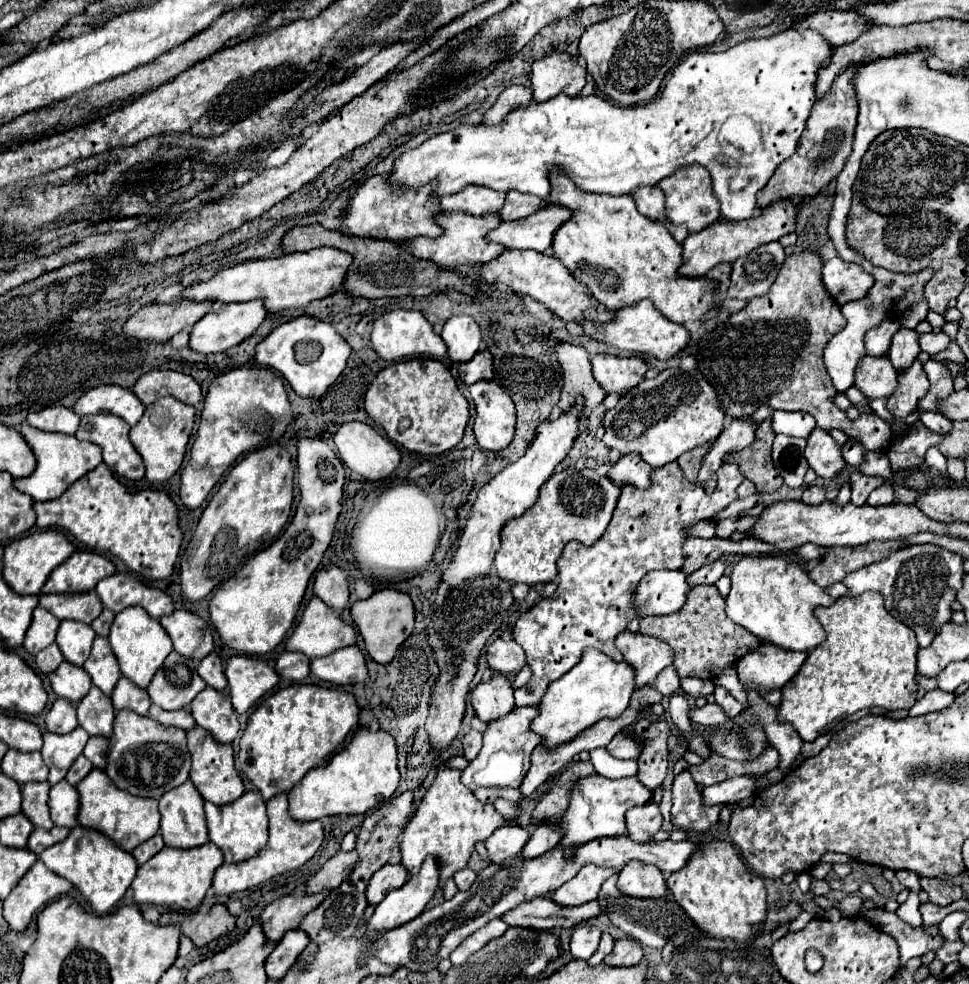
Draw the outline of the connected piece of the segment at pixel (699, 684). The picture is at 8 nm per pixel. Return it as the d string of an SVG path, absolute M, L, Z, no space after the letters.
M684 678L682 680L682 692L690 698L698 696L710 696L714 692L714 682L710 680L700 680L700 678Z

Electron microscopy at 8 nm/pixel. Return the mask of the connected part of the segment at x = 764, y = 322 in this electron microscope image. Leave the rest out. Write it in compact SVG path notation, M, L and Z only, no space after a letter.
M804 250L800 254L792 254L784 260L770 292L766 296L752 298L748 306L730 316L728 322L716 326L712 332L704 334L698 342L698 370L704 378L716 388L720 396L720 404L726 414L736 416L752 416L762 404L770 404L774 410L800 410L814 416L816 424L824 430L844 430L850 438L856 438L866 450L882 450L890 444L892 430L880 416L874 413L860 414L856 420L848 420L846 412L838 410L832 402L836 388L832 388L832 380L822 362L822 350L832 340L840 328L844 328L846 318L840 312L836 300L824 290L822 284L822 258L816 252Z

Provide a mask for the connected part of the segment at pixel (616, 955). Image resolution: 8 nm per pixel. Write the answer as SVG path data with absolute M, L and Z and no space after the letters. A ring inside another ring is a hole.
M632 938L616 940L612 954L608 954L604 958L604 962L612 964L612 966L632 966L632 964L638 964L640 960L642 960L642 946L640 946L640 942L636 942Z

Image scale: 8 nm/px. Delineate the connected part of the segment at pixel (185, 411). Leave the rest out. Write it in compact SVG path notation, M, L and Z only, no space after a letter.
M168 396L146 406L146 412L140 418L140 422L132 426L130 440L146 464L146 478L150 482L166 482L182 466L182 460L186 456L186 444L194 428L194 416L196 416L194 406L188 406Z

